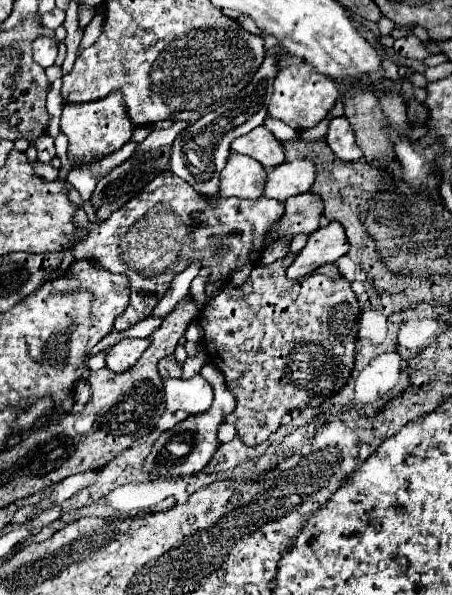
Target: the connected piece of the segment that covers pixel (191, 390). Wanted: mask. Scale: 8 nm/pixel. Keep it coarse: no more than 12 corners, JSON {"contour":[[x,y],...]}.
{"contour":[[201,375],[163,381],[165,409],[199,415],[213,403]]}

